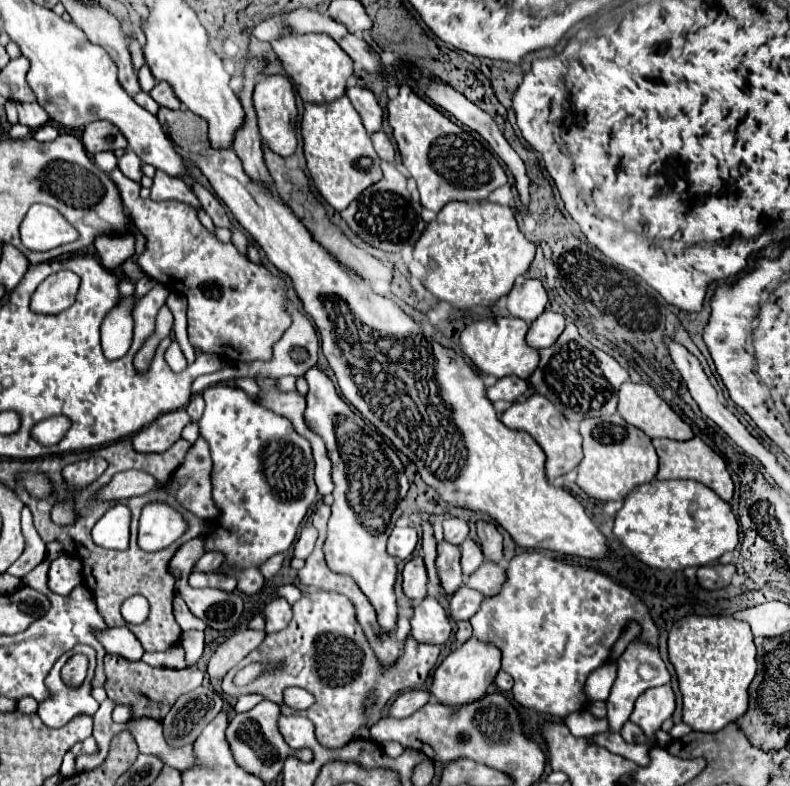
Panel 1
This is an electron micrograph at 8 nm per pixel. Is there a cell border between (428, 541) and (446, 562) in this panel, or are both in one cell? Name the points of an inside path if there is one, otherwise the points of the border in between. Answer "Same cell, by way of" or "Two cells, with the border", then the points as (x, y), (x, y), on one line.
Two cells, with the border (437, 545), (436, 566), (440, 586), (441, 589), (443, 589), (444, 591), (444, 594), (442, 596)

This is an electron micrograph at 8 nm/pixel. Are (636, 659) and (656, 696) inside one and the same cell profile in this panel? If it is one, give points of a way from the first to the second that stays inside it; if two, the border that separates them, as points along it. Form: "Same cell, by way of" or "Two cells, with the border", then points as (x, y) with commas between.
Two cells, with the border (630, 720), (635, 701), (637, 701), (639, 695), (643, 694), (643, 691), (651, 687), (670, 683)

